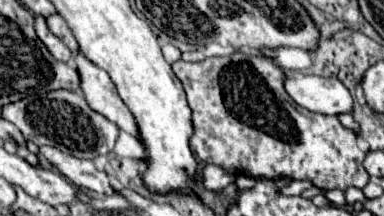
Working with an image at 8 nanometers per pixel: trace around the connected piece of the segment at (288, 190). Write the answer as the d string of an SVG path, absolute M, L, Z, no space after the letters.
M292 180L292 182L288 182L284 188L280 188L278 192L282 192L284 196L300 196L304 190L308 190L308 188L312 188L312 184L310 184L310 180Z

